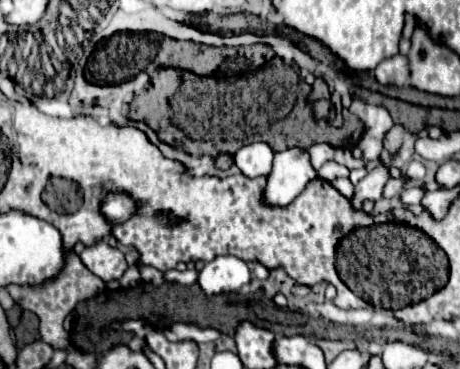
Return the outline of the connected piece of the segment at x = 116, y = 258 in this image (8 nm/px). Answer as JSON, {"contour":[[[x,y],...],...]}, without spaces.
{"contour":[[[105,239],[97,241],[97,245],[85,247],[79,259],[91,273],[101,277],[105,283],[113,279],[121,279],[123,273],[129,269],[125,255],[117,247],[111,247]]]}

